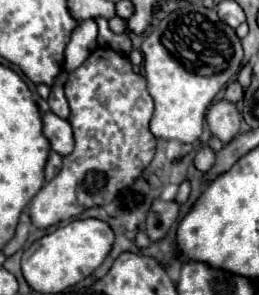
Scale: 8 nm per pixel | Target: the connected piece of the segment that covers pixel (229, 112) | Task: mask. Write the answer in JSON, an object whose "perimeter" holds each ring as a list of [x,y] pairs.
{"perimeter":[[[220,100],[220,102],[216,102],[208,108],[206,122],[208,122],[210,132],[226,144],[240,130],[240,112],[236,110],[234,104],[228,104],[226,100]]]}

